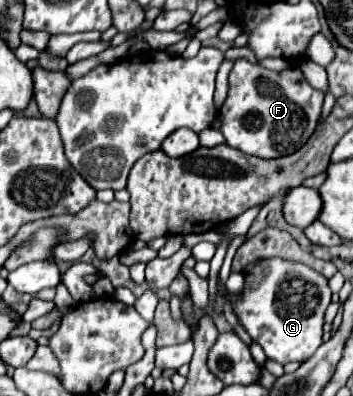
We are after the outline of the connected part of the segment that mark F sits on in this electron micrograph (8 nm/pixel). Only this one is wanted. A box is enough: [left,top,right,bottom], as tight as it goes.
[221,59,323,159]

